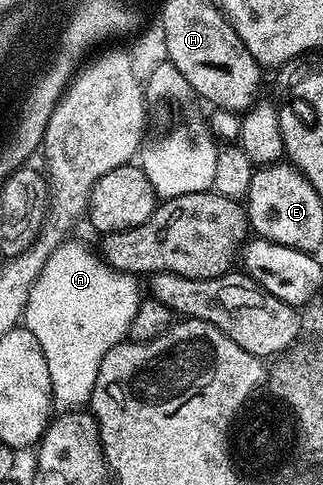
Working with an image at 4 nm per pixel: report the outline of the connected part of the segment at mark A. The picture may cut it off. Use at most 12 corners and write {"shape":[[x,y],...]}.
{"shape":[[66,240],[29,289],[61,408],[88,403],[143,297]]}

